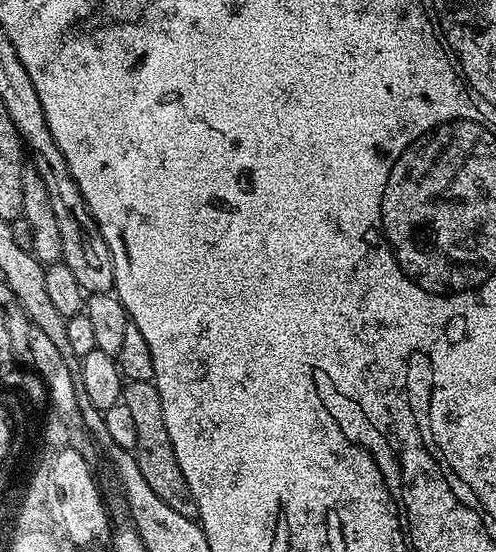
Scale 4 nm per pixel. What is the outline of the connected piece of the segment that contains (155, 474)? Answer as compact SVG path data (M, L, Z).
M152 380L146 382L127 381L124 385L122 403L130 410L136 433L134 455L146 483L154 489L154 494L166 502L182 518L196 520L198 506L194 502L194 494L190 494L190 486L186 486L186 474L182 474L182 466L178 466L178 458L174 455L174 446L170 446L170 433L166 430L166 418L162 418L162 398L158 398L158 390Z

